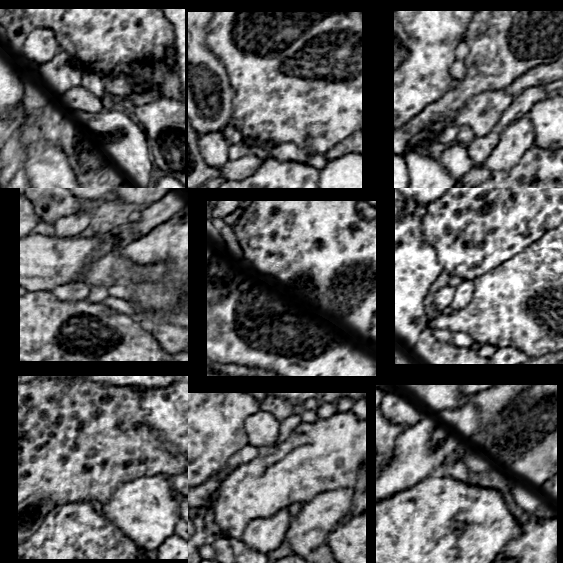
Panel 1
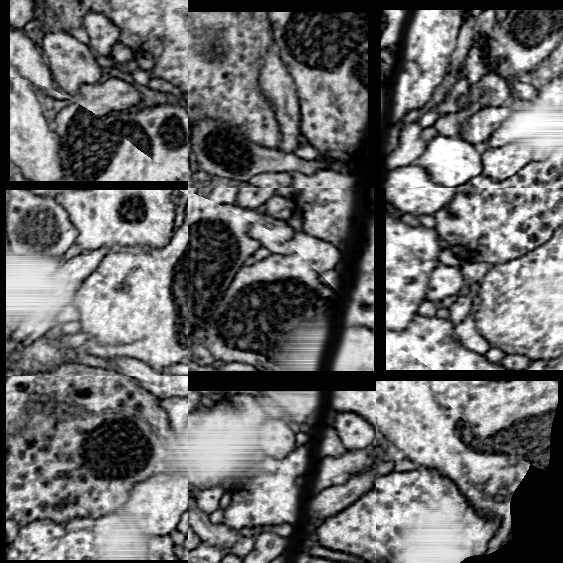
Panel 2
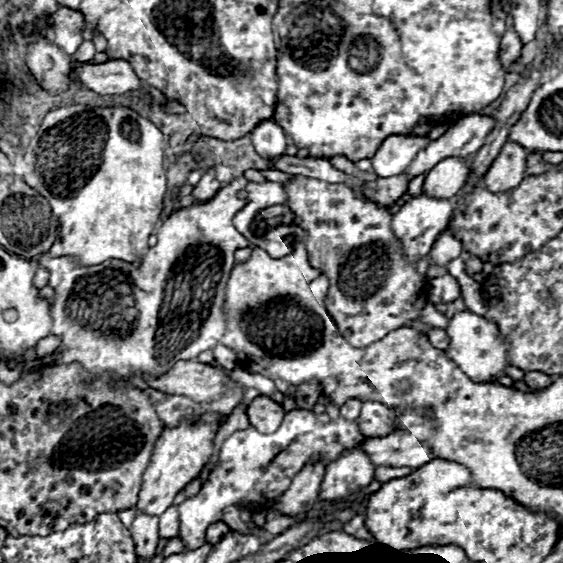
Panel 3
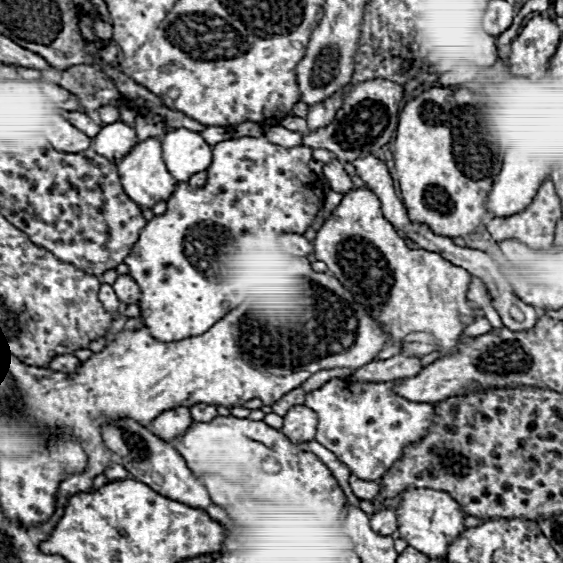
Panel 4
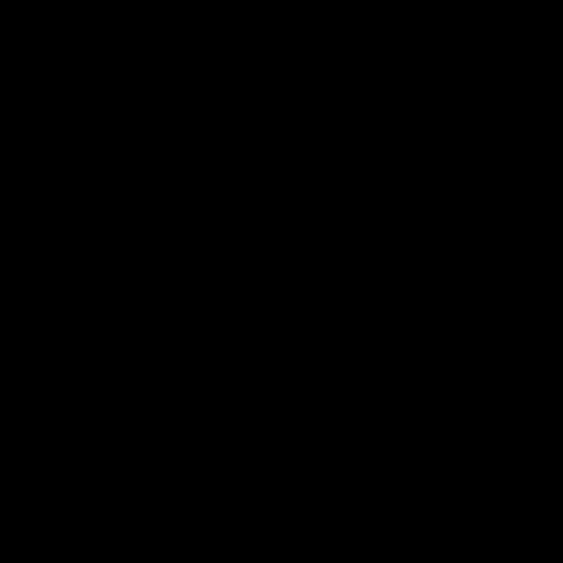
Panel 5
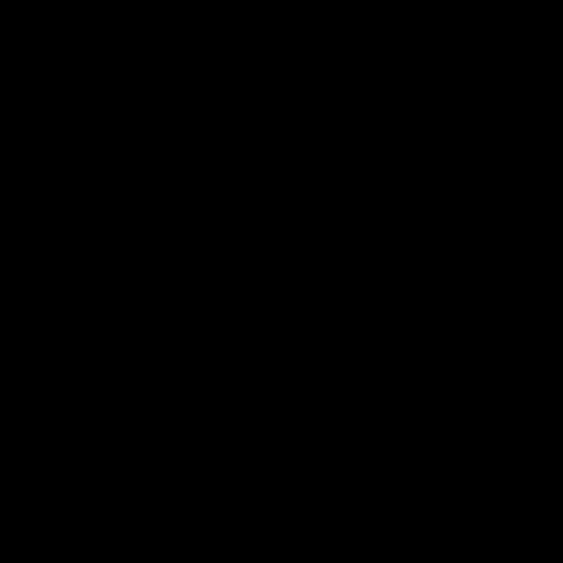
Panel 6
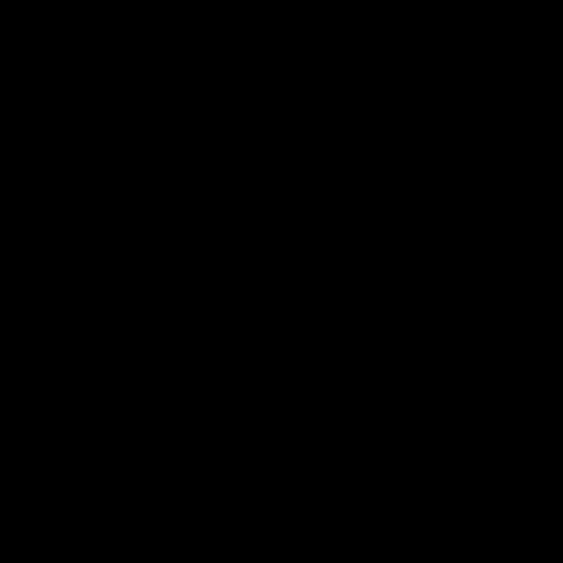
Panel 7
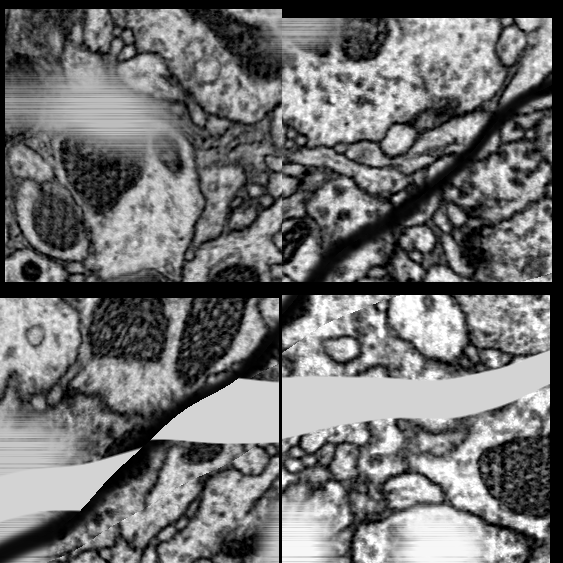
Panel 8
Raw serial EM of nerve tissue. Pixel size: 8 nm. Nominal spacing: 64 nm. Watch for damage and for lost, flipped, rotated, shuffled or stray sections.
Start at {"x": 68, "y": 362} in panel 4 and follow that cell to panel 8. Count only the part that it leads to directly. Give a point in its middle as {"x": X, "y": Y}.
{"x": 493, "y": 359}

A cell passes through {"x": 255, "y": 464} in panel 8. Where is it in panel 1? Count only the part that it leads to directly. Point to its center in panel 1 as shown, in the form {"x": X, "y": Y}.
{"x": 262, "y": 429}

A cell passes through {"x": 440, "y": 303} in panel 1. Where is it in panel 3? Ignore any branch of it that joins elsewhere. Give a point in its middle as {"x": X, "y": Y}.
{"x": 444, "y": 290}

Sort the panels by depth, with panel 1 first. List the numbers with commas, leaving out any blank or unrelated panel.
1, 4, 2, 3, 8

